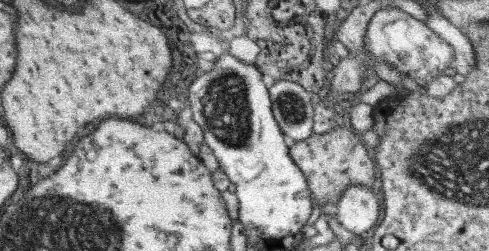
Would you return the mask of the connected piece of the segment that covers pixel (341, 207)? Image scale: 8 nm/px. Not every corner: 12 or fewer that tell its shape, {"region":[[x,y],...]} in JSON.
{"region":[[348,185],[332,206],[353,234],[375,225],[379,205],[367,185]]}

